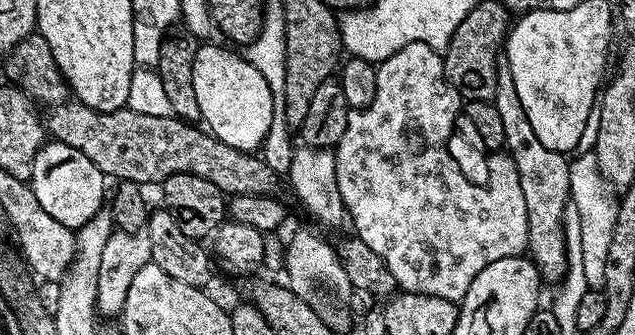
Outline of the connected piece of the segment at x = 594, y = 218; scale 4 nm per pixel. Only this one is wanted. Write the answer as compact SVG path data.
M595 107L580 137L577 148L579 157L570 161L570 205L576 211L576 215L580 215L580 252L584 254L584 279L591 289L601 289L604 283L604 266L608 259L608 246L612 244L612 231L616 231L619 206L615 194L602 178L598 160L592 152L598 130L599 111Z

